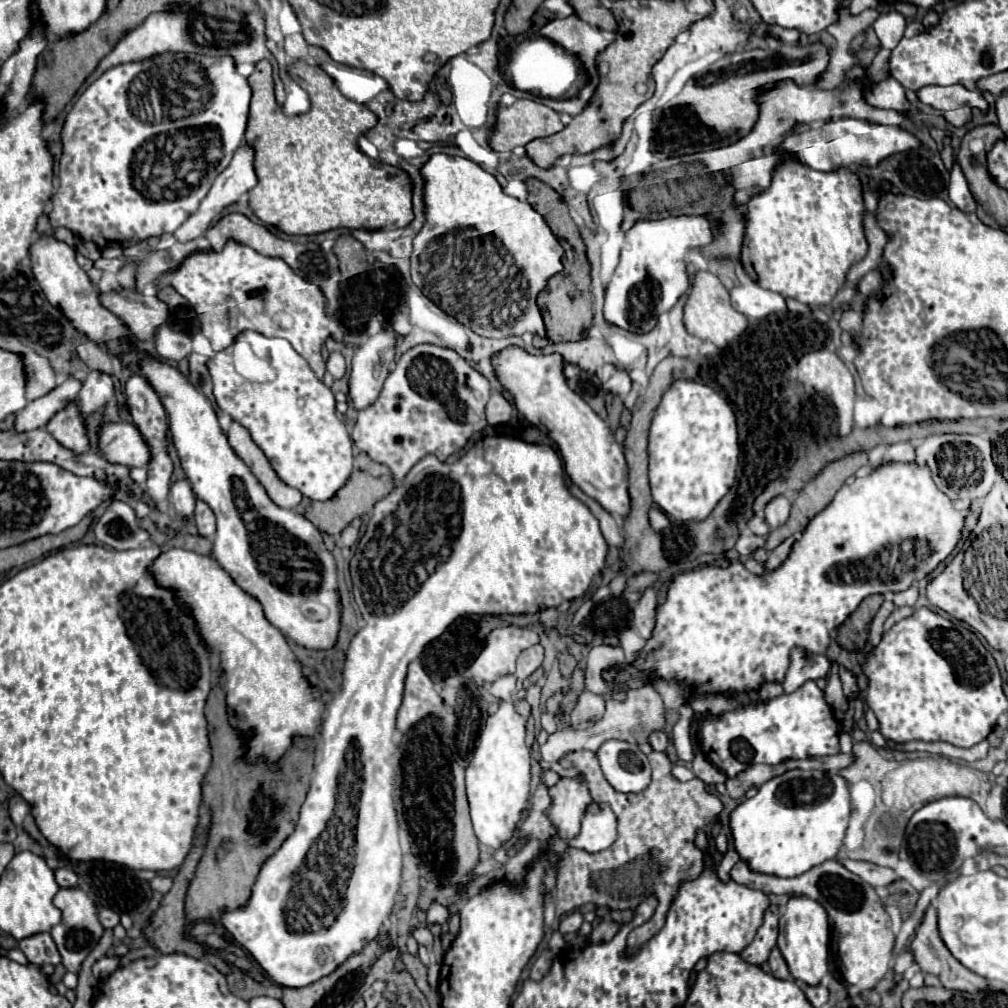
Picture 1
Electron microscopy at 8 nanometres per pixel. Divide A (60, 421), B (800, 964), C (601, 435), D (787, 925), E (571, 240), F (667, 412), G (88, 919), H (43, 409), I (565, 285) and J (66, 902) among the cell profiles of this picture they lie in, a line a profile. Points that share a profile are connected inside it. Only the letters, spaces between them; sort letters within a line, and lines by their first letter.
A
B D
C
E I
F
G J
H

